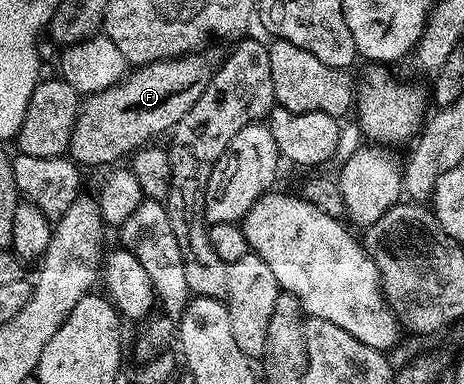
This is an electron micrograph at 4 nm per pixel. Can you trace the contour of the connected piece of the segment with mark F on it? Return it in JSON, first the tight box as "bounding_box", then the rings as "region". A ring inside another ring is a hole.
{"bounding_box":[68,51,214,167],"region":[[[204,51],[186,53],[183,57],[133,68],[114,87],[85,96],[68,144],[71,160],[81,167],[112,167],[119,162],[116,161],[119,157],[127,158],[156,139],[159,133],[167,134],[202,99],[202,91],[206,91],[213,72],[214,61],[212,65]]]}

